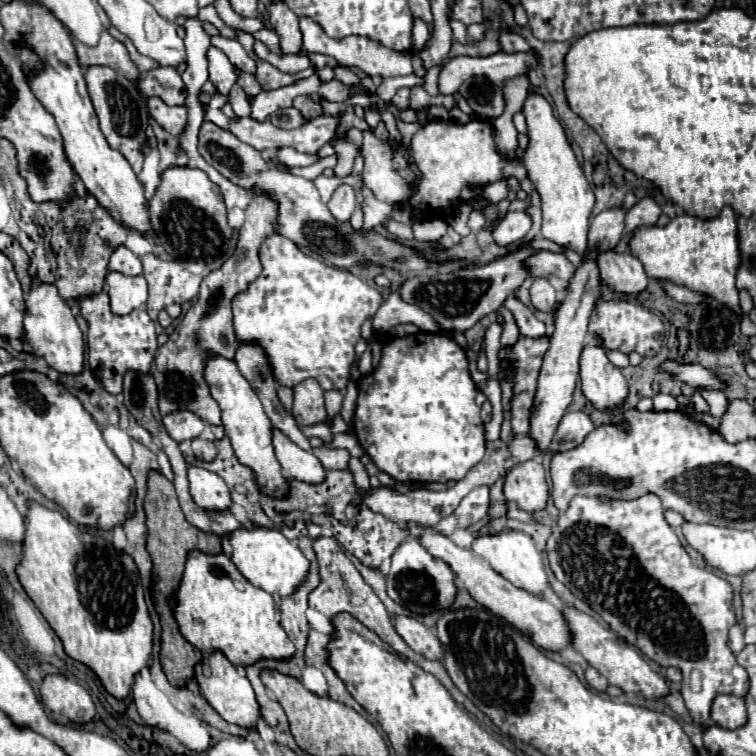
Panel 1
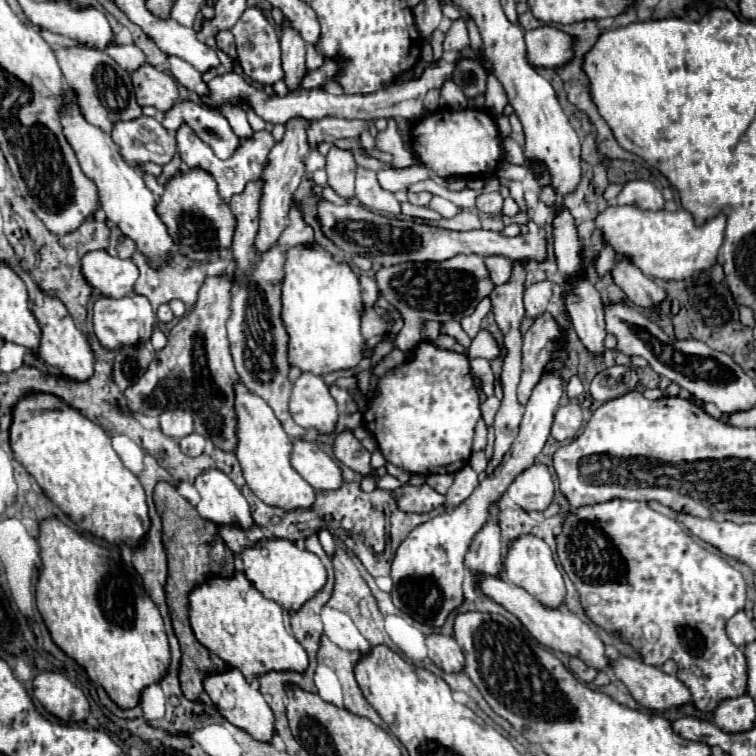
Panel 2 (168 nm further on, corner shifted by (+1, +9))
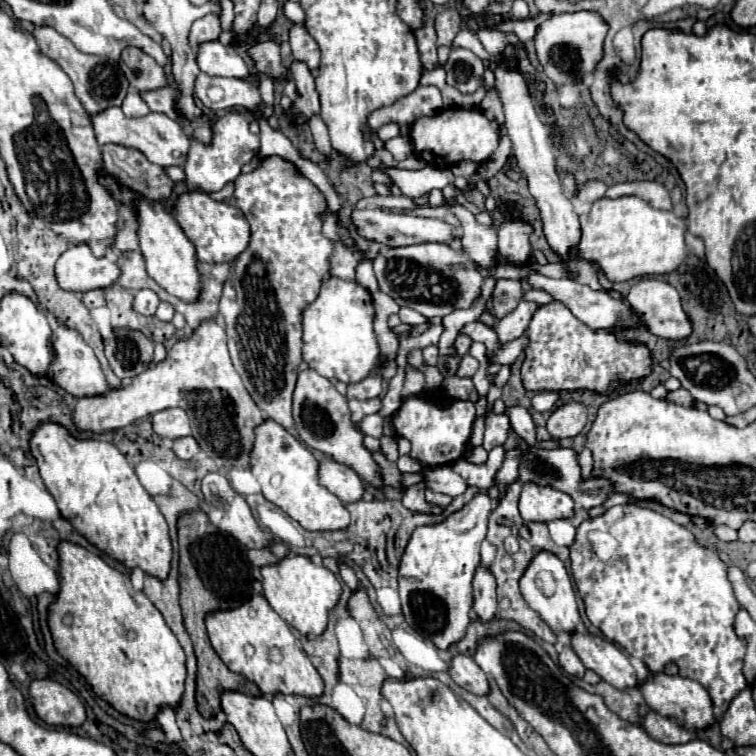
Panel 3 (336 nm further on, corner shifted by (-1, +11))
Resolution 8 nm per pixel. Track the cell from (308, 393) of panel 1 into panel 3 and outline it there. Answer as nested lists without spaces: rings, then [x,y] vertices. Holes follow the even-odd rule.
[[[305,369],[299,373],[297,387],[293,393],[293,421],[295,421],[295,429],[299,433],[299,439],[307,447],[317,449],[323,455],[331,457],[333,461],[351,467],[371,487],[375,487],[375,489],[385,487],[383,477],[381,477],[381,469],[375,463],[371,451],[363,443],[365,435],[351,421],[351,411],[349,411],[347,399],[341,393],[337,393],[337,389],[333,387],[333,383],[329,379],[321,377],[313,369]]]

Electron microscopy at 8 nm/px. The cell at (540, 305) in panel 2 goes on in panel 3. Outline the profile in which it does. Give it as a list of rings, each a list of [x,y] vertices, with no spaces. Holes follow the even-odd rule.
[[[521,301],[511,313],[507,313],[499,323],[495,325],[495,333],[499,343],[509,343],[523,335],[523,331],[529,327],[533,313],[537,311],[537,303],[525,303]]]

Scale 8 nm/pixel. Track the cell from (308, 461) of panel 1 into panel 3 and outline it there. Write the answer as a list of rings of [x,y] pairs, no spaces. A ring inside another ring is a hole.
[[[327,459],[327,461],[321,461],[321,473],[319,473],[319,481],[331,491],[335,493],[345,505],[349,503],[357,503],[363,493],[365,493],[365,487],[359,479],[359,475],[345,467],[345,465],[337,465],[335,461]]]

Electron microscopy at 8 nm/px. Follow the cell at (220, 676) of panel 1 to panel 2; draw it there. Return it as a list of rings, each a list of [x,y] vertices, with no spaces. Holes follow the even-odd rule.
[[[229,667],[225,673],[209,673],[203,679],[203,687],[205,687],[207,695],[211,697],[213,705],[219,709],[219,713],[229,723],[241,727],[243,731],[247,731],[255,739],[263,739],[263,741],[271,739],[271,735],[275,731],[275,727],[273,727],[273,711],[267,705],[267,701],[263,699],[261,691],[257,687],[251,687],[249,681],[243,677],[243,673],[239,669]]]

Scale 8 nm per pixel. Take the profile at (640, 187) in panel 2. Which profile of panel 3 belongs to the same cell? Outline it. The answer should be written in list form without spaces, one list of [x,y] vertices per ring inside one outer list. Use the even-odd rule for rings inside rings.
[[[631,181],[631,183],[617,183],[617,185],[611,185],[605,193],[605,197],[623,197],[623,195],[635,195],[635,197],[641,197],[643,201],[647,201],[649,205],[653,205],[655,209],[661,209],[661,211],[671,211],[673,209],[673,203],[671,203],[671,197],[669,197],[669,191],[661,185],[661,183],[655,183],[655,181]]]

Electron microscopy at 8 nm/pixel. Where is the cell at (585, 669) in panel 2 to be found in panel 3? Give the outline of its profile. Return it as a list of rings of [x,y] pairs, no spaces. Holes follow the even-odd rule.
[[[563,647],[561,651],[559,651],[559,665],[563,667],[563,671],[565,673],[569,673],[569,675],[573,675],[573,677],[583,677],[583,673],[585,673],[585,665],[581,663],[581,659],[577,657],[577,653],[571,649],[571,647]]]

